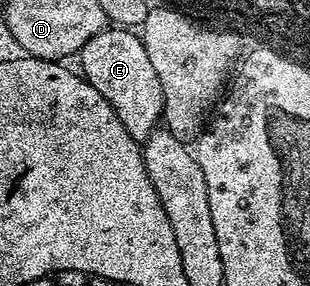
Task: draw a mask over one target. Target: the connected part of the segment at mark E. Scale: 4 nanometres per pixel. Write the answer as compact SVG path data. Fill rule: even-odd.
M115 25L105 27L102 33L90 37L90 41L82 45L79 59L79 70L84 78L94 85L94 89L98 89L98 93L102 93L102 97L106 97L110 109L118 113L118 121L122 121L132 139L143 141L161 126L164 117L162 84L135 30Z

